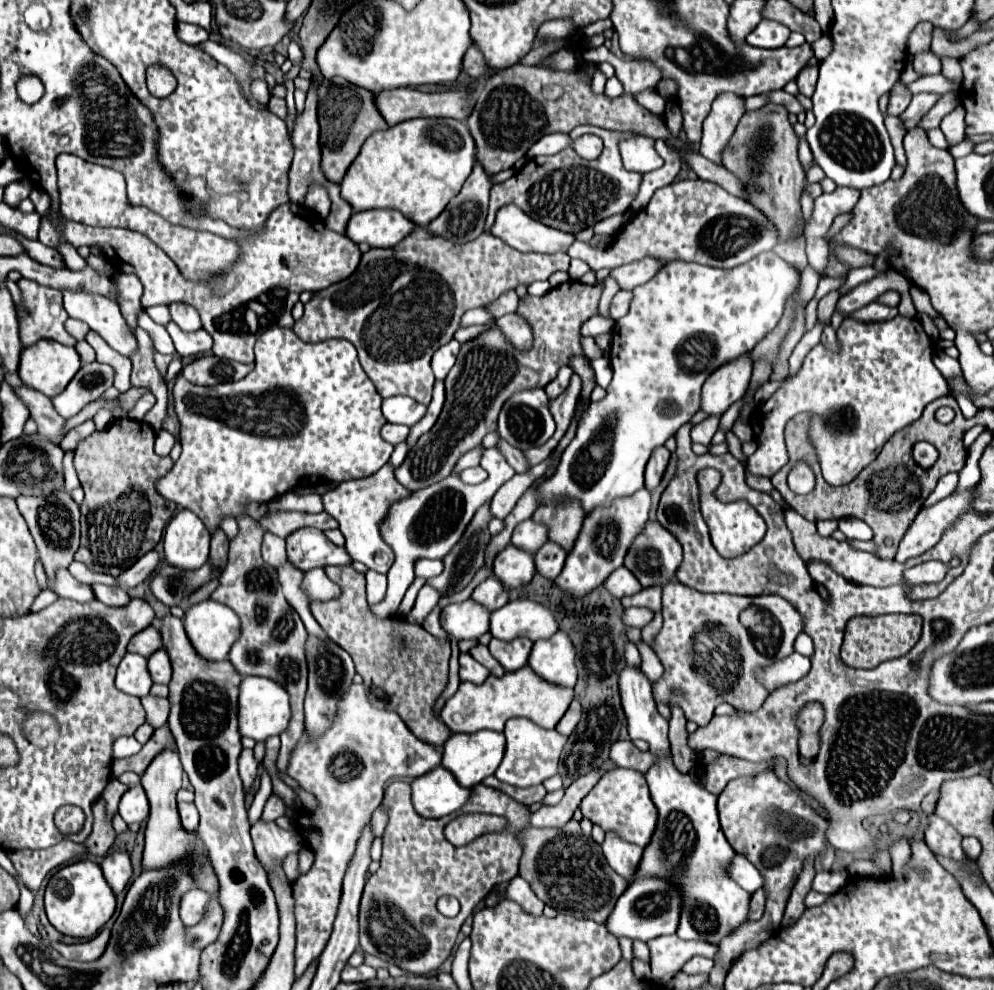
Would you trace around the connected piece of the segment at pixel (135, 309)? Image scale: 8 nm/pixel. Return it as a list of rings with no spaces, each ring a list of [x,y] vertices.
[[[119,272],[117,274],[117,293],[118,303],[121,313],[127,324],[135,331],[137,328],[137,315],[141,306],[141,294],[143,294],[143,286],[141,280],[135,274],[127,274]]]

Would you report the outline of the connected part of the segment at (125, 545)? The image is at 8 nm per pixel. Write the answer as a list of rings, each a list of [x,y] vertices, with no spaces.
[[[119,418],[111,422],[105,430],[93,432],[85,440],[81,440],[75,448],[75,470],[85,490],[85,500],[79,506],[83,520],[81,520],[81,544],[79,550],[75,552],[75,560],[83,562],[93,572],[119,576],[121,572],[131,568],[131,564],[135,564],[141,556],[145,556],[149,550],[157,546],[163,528],[177,512],[177,504],[165,500],[155,490],[155,482],[173,468],[173,460],[169,456],[165,458],[157,456],[153,452],[153,442],[155,430],[149,424],[131,418]]]

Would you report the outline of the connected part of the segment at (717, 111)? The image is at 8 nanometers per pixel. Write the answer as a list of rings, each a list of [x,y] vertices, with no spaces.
[[[721,94],[703,122],[701,154],[715,164],[721,164],[721,152],[727,146],[731,132],[735,130],[739,118],[745,114],[745,98],[735,94]]]

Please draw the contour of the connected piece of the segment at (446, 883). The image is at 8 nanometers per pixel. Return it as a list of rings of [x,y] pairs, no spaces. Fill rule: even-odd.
[[[403,780],[391,782],[385,790],[383,804],[387,806],[389,824],[383,832],[381,866],[375,874],[369,876],[363,896],[361,896],[361,904],[359,904],[359,946],[365,952],[379,956],[381,960],[385,960],[389,964],[395,964],[405,972],[427,974],[427,972],[437,970],[443,964],[443,960],[451,954],[461,924],[475,910],[475,906],[485,898],[485,894],[489,894],[489,890],[493,886],[505,884],[517,876],[519,858],[523,854],[521,844],[519,844],[519,834],[529,826],[531,812],[527,806],[511,800],[507,794],[497,792],[495,788],[487,788],[483,784],[477,784],[471,788],[471,800],[467,802],[467,808],[463,808],[463,810],[465,812],[493,812],[497,816],[503,816],[507,820],[507,828],[503,828],[503,832],[499,832],[499,834],[483,834],[481,838],[473,840],[471,844],[457,848],[443,836],[443,828],[455,818],[455,814],[443,816],[437,820],[429,820],[429,818],[419,816],[413,810],[411,788],[407,782],[403,782]],[[445,894],[455,896],[461,902],[461,912],[455,918],[445,918],[435,908],[439,896],[445,896]],[[423,918],[431,918],[433,924],[425,926]]]

